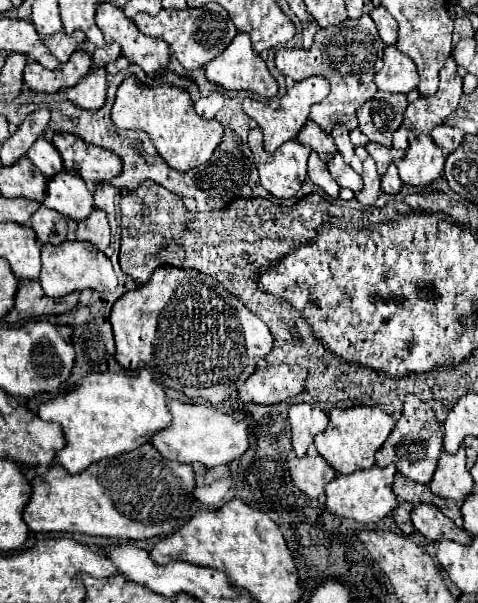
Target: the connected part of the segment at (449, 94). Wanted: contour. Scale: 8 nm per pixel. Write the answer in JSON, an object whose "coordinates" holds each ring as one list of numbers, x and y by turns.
{"coordinates":[[452,58,446,60,440,70,440,88,432,96,422,96,408,104,404,112,404,122,400,130,394,134,394,148,408,148,408,132,418,130,430,134,432,128,444,124,444,120,456,110,458,100,462,96,462,78,458,76,456,62]]}

